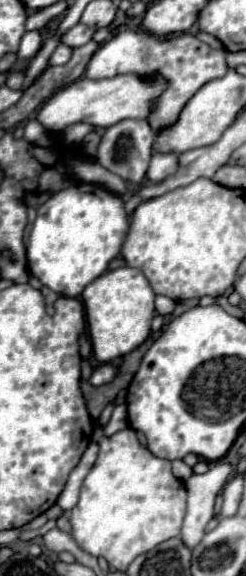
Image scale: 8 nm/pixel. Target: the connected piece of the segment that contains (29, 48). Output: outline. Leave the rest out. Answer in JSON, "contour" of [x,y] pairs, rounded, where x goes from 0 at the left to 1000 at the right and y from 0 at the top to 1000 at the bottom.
{"contour":[[[106,54],[81,68],[81,85],[73,85],[73,99],[81,102],[130,102],[171,82],[171,61],[163,54]]]}

